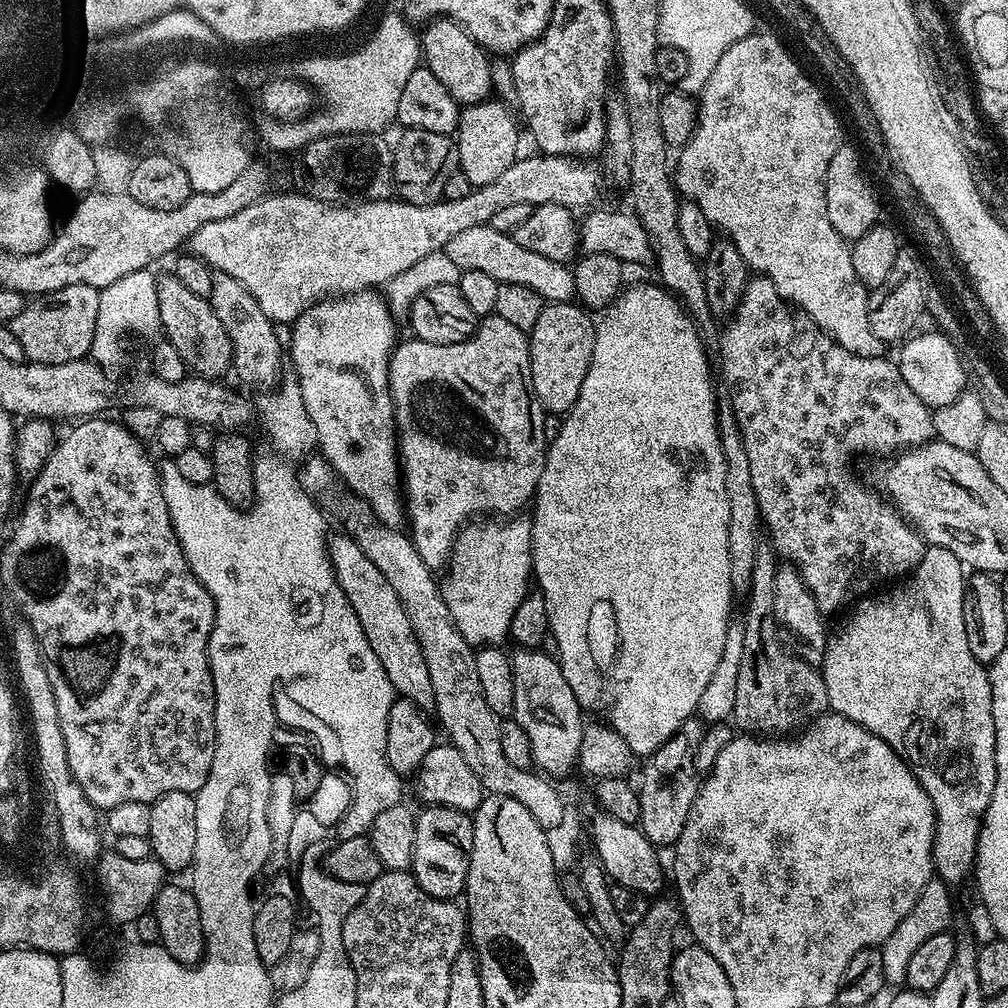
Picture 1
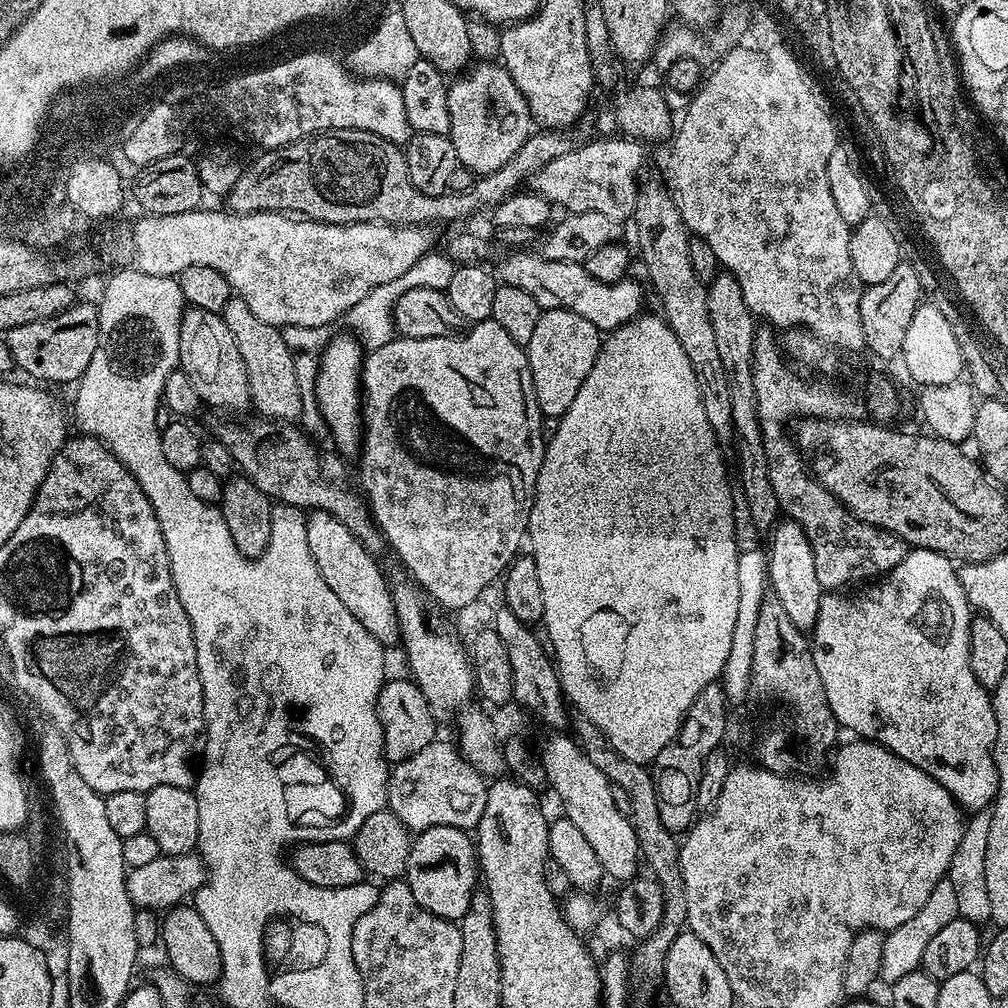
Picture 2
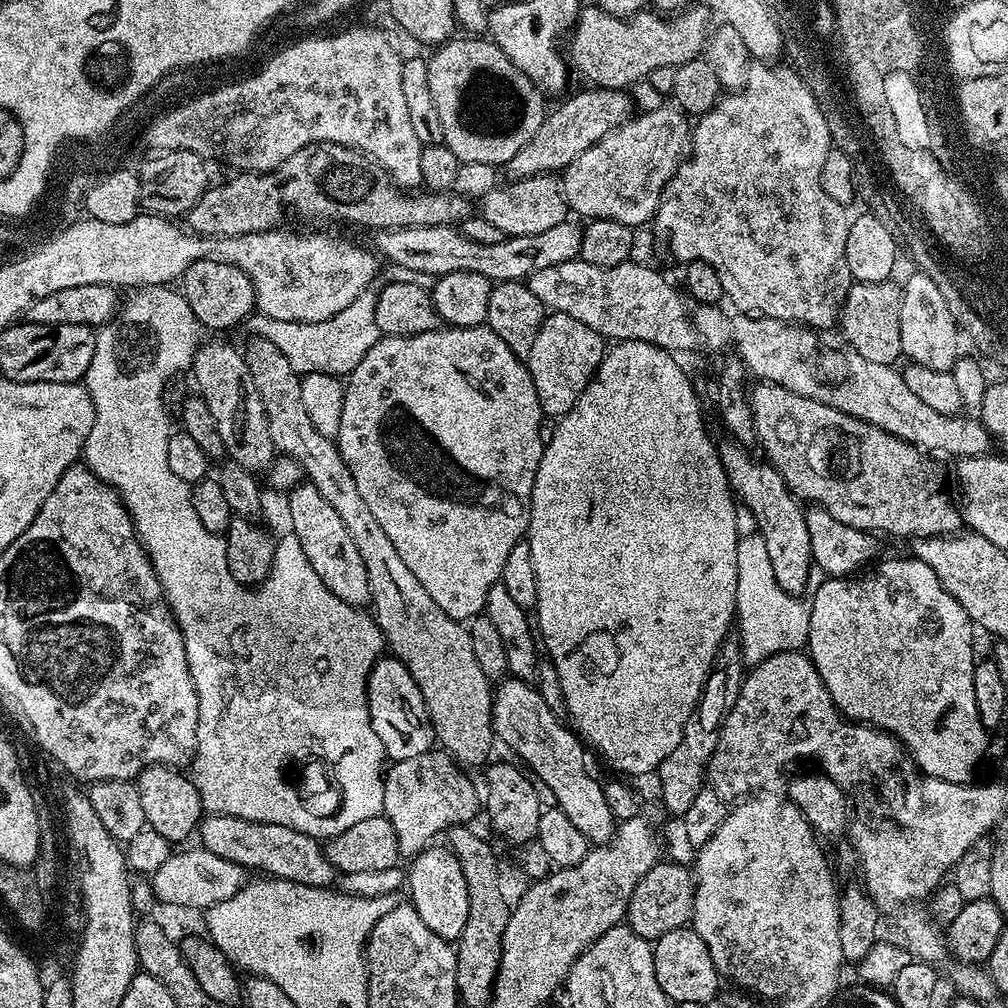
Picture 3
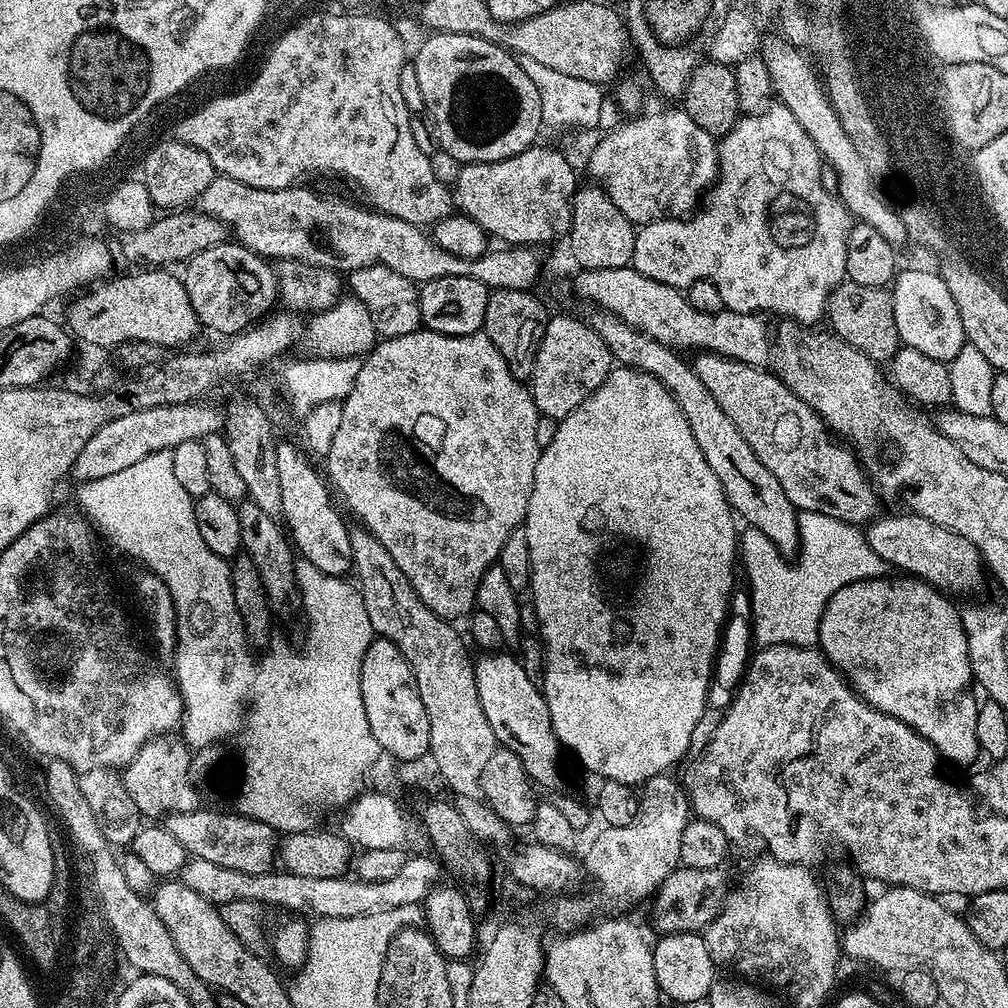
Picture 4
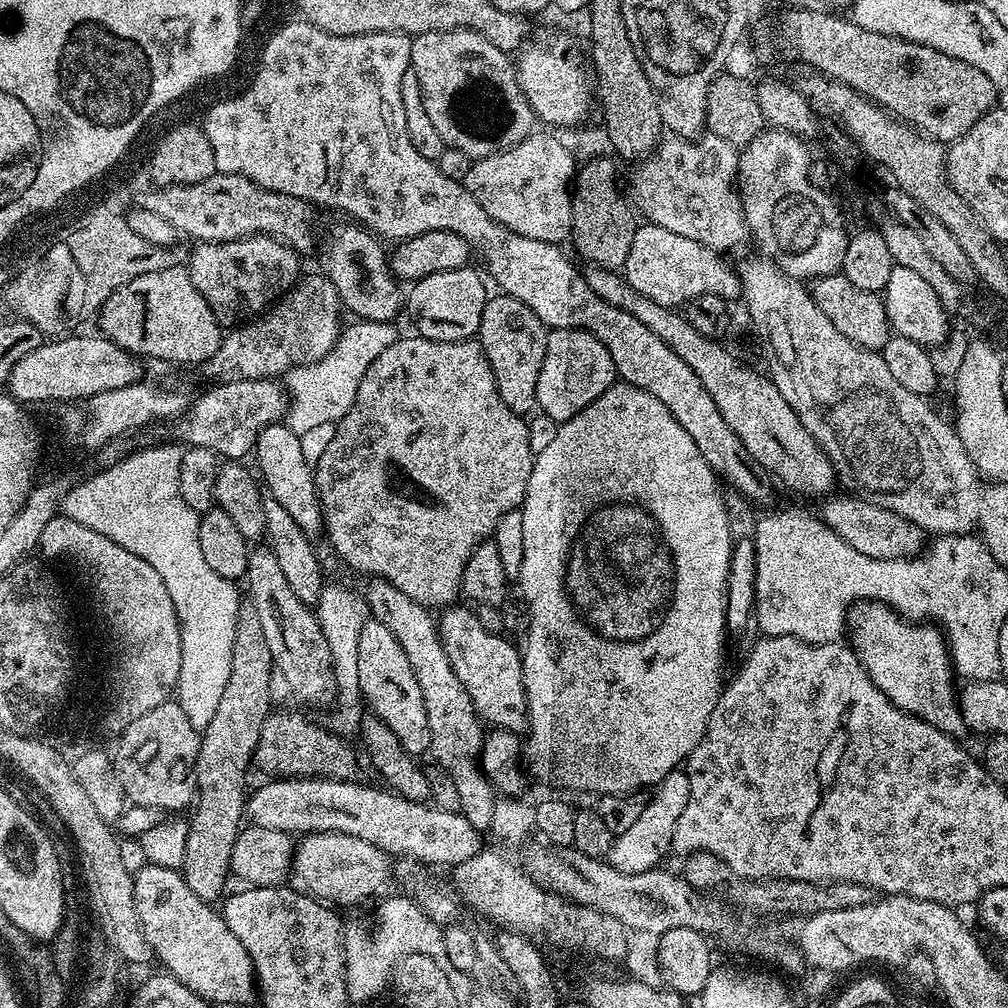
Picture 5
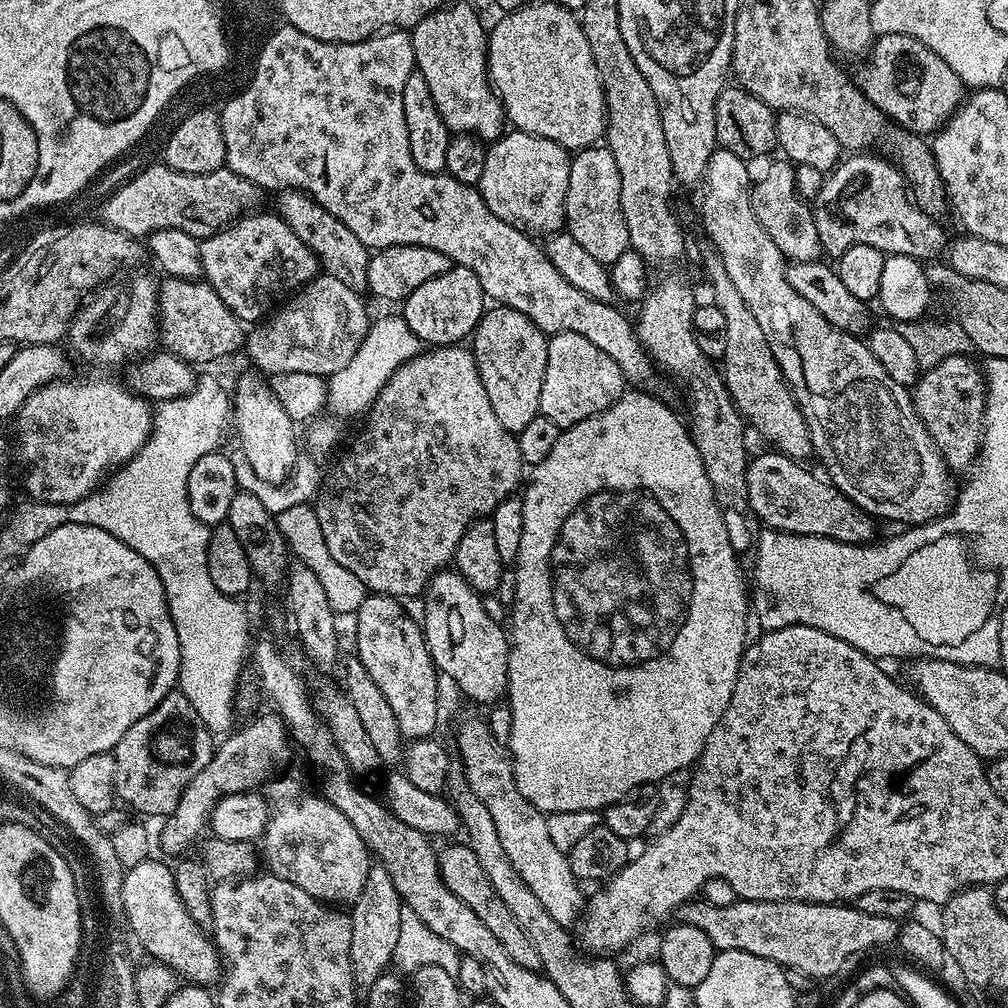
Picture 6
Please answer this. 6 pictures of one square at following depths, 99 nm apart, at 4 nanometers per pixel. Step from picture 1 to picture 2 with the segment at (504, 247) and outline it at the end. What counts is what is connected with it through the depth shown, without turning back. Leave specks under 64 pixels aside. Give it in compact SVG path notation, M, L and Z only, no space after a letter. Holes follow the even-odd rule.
M512 250L509 256L504 256L494 267L494 275L500 284L518 286L518 290L526 290L534 302L540 304L541 309L561 308L570 310L574 314L582 314L586 322L594 322L601 333L607 334L626 322L641 315L644 304L644 292L632 281L625 278L607 284L598 282L598 278L591 276L583 264L574 262L554 262L550 258L541 256L534 250Z

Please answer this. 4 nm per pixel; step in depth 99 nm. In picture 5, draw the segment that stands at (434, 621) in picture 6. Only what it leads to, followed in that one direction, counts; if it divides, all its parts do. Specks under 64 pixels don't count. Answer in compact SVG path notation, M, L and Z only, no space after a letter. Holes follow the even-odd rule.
M449 606L439 617L440 641L450 658L458 682L466 686L470 702L474 702L476 714L492 728L505 728L517 734L528 727L528 699L524 689L524 661L519 647L507 635L491 632L478 622L475 611L470 607Z

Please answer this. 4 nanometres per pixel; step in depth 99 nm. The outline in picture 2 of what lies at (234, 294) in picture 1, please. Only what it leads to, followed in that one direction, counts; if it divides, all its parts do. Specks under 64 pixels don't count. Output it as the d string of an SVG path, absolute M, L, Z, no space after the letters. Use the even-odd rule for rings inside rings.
M233 295L226 302L223 310L226 326L230 326L230 334L234 334L234 342L238 342L238 354L242 354L242 362L246 362L246 378L250 382L252 395L251 407L257 408L263 419L273 422L296 422L301 419L305 397L300 396L300 376L296 373L296 360L293 350L286 346L281 329L262 322L242 302L242 298Z

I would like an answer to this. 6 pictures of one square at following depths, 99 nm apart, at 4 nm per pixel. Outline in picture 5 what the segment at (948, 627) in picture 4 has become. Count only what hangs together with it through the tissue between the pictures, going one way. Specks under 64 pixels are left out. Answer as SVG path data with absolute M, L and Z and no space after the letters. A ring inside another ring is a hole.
M857 600L848 613L847 627L852 632L850 647L862 662L866 674L902 710L938 726L948 736L963 737L966 732L958 699L958 685L952 681L954 665L948 642L932 622L913 622L901 618L885 604Z

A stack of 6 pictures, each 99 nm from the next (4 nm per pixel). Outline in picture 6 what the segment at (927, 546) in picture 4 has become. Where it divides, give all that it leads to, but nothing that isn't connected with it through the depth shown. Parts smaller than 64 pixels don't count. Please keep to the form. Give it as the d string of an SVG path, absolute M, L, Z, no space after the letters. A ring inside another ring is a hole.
M775 450L753 455L746 469L748 512L773 532L789 532L799 536L821 536L847 544L875 541L877 521L862 511L852 497L827 479L815 476L803 463L791 460Z

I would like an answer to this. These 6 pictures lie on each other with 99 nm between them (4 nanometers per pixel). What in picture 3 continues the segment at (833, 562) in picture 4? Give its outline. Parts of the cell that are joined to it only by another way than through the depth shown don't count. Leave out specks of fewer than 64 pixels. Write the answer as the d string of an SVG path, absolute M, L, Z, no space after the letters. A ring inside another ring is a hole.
M752 530L750 534L741 535L738 542L738 590L736 591L735 627L740 627L740 656L748 663L748 666L760 664L766 658L770 658L779 652L795 652L803 649L808 643L808 631L810 630L809 605L803 604L800 596L791 596L774 582L774 569L770 566L770 557L766 551L766 542L760 533Z

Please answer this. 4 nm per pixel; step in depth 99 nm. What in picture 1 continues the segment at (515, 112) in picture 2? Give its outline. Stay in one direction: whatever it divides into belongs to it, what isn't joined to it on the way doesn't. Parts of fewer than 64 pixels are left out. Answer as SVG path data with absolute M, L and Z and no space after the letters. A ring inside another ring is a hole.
M495 98L461 107L460 124L454 133L456 149L460 155L458 168L466 174L473 189L486 186L486 182L494 182L494 178L501 176L506 166L518 158L516 147L520 144L520 132L516 129L517 117L514 112L512 117L512 112L509 105Z

